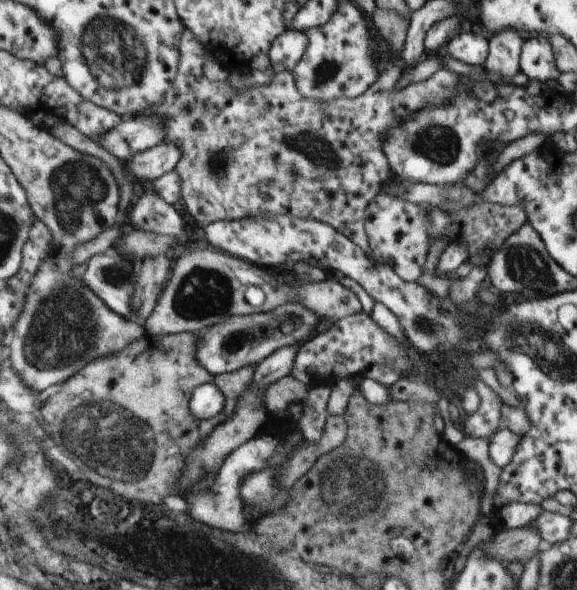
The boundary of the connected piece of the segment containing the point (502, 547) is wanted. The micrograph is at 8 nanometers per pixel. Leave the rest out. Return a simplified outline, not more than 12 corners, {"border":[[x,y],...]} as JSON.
{"border":[[531,523],[492,536],[484,554],[526,563],[540,532]]}

